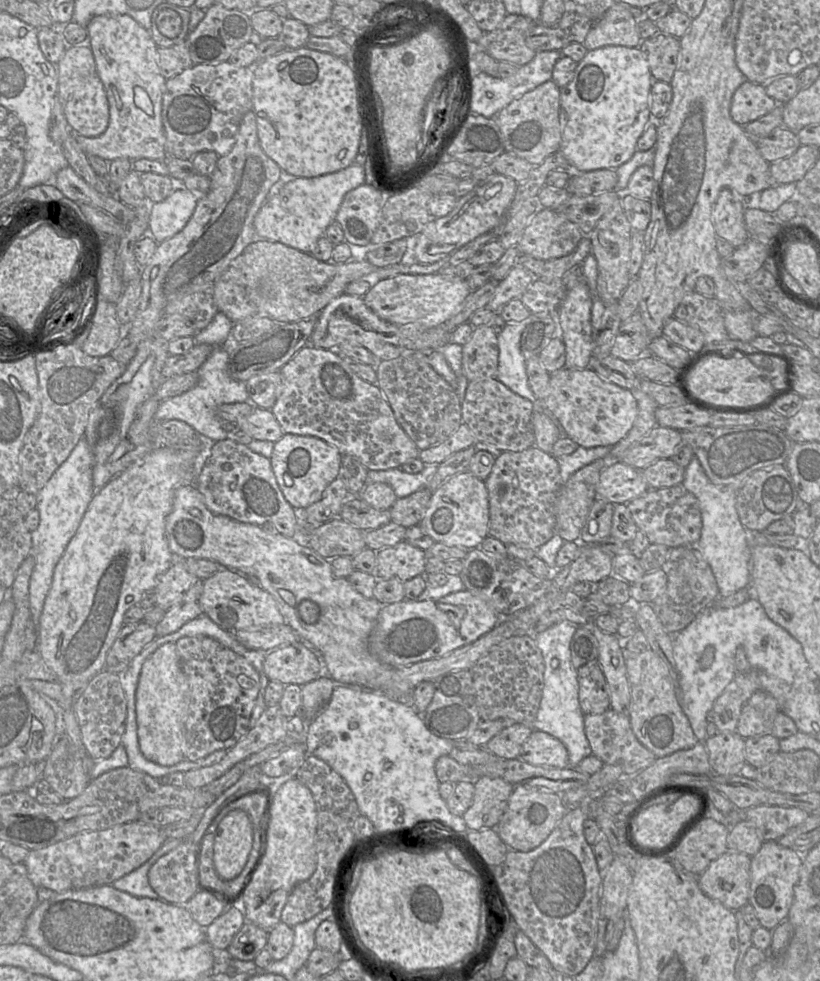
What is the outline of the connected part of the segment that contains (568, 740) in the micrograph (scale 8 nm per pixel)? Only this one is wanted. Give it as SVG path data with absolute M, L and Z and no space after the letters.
M562 621L546 630L534 634L534 640L541 650L545 670L544 686L538 712L531 727L543 731L560 740L567 749L569 767L576 767L584 758L592 755L591 747L585 734L584 719L579 704L579 675L571 662L570 641L578 624Z

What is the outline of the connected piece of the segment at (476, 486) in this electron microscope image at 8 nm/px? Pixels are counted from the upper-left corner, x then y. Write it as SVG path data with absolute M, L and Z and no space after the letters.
M465 471L452 476L432 493L419 525L436 543L470 550L479 547L488 536L488 523L489 500L485 483Z

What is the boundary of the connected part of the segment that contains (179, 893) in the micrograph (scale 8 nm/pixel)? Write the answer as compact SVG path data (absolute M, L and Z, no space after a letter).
M183 841L151 866L148 881L158 899L171 904L184 904L201 889L199 848L200 843Z

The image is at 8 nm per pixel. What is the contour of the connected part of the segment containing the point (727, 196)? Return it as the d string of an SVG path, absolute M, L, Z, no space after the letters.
M725 188L713 209L713 223L718 238L727 240L735 248L750 238L744 220L744 197Z

